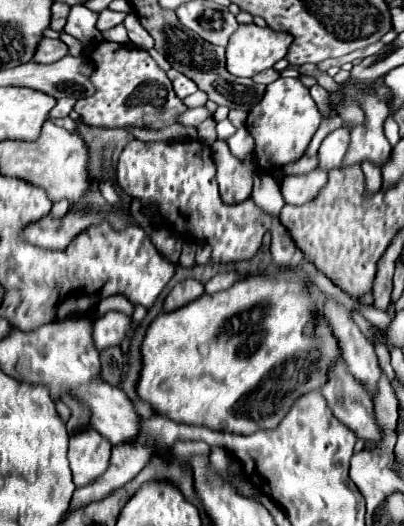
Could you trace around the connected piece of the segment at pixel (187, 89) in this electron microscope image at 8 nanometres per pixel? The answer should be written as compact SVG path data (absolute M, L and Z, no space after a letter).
M170 69L170 71L168 71L168 79L172 81L174 91L176 91L176 95L178 95L180 99L184 99L184 97L188 97L188 95L192 95L192 93L198 91L198 87L194 85L194 81L190 81L186 75L178 73L176 69Z

